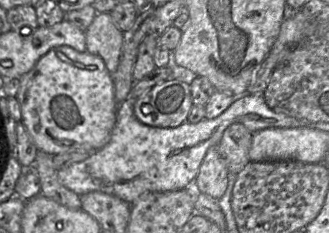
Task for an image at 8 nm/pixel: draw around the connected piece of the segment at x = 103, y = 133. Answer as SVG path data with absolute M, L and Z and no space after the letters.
M58 46L41 57L19 81L16 98L21 108L21 122L39 151L50 155L96 152L110 141L119 106L115 100L112 76L101 57L87 51L78 52L69 46Z

